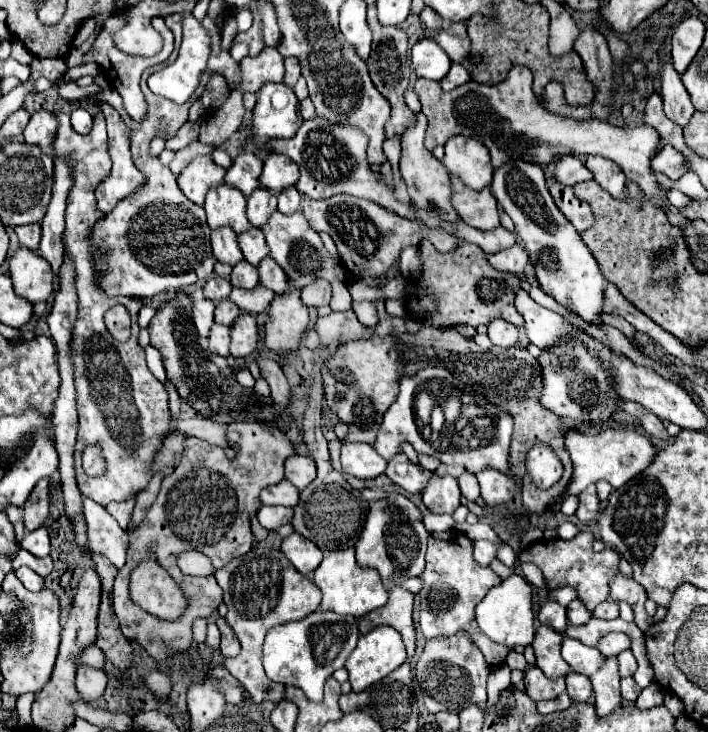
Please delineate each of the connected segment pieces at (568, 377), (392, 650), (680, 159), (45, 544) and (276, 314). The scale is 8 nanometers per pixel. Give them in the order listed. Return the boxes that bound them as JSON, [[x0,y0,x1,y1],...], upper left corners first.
[[539,343,615,421],[345,625,405,691],[653,145,688,179],[21,527,49,557],[265,285,309,353]]

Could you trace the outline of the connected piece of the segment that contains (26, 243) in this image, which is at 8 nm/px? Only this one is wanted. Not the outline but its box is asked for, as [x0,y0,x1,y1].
[17,223,41,251]

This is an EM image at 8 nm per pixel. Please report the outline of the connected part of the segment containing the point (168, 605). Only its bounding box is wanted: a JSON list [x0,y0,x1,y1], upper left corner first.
[129,556,187,621]

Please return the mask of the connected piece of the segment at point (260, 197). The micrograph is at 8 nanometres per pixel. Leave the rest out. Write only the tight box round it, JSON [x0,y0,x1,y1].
[247,187,277,227]

